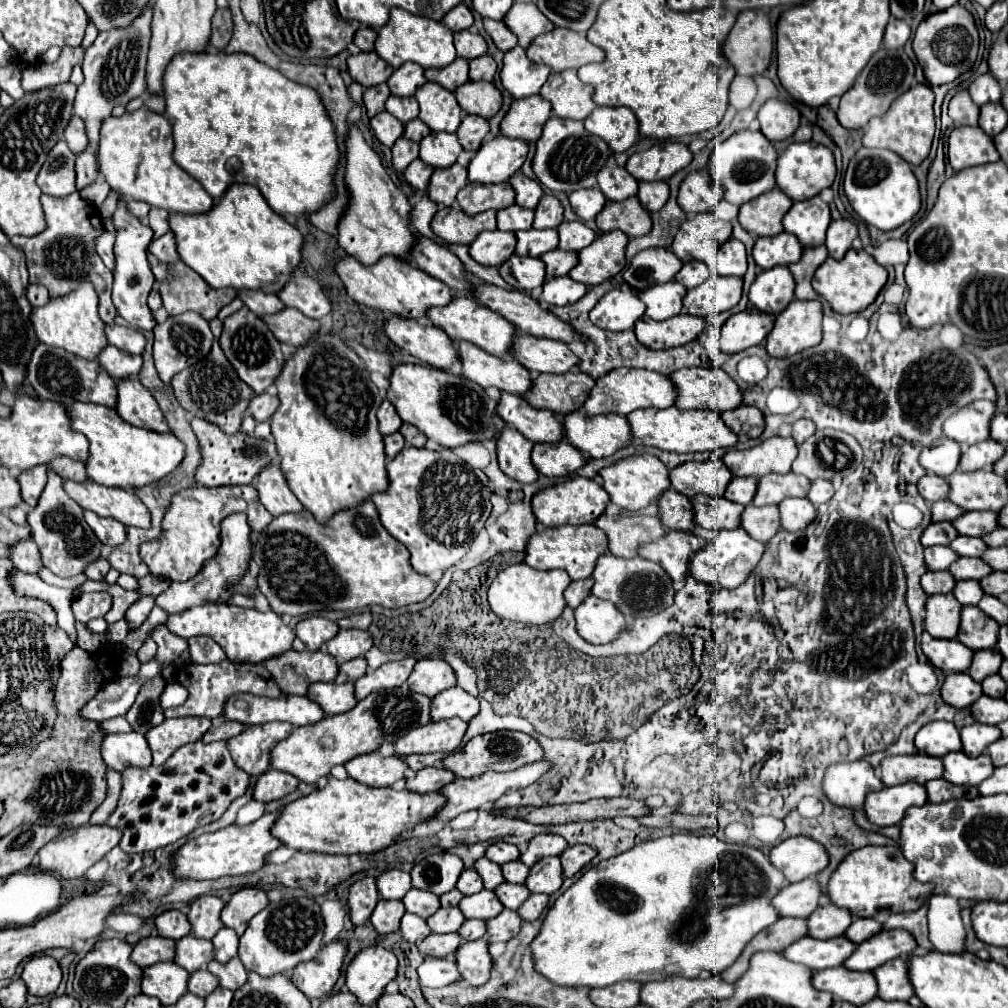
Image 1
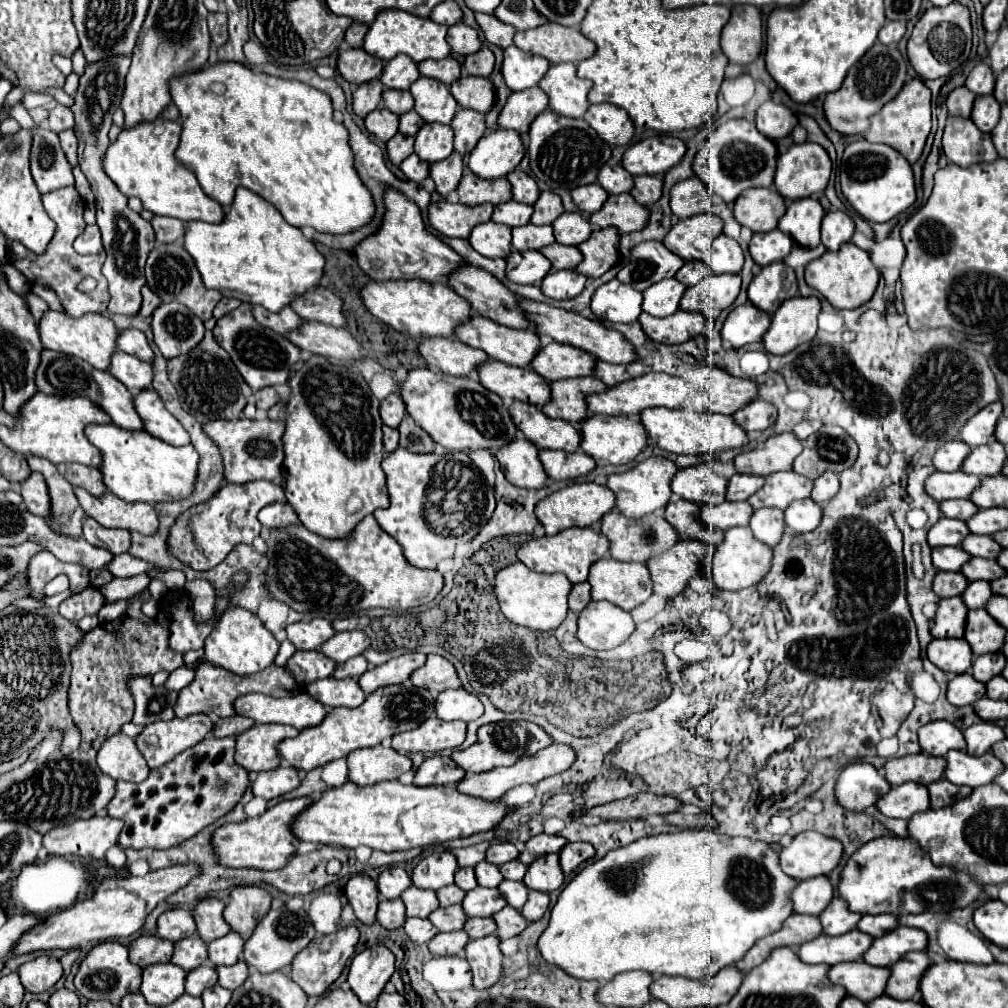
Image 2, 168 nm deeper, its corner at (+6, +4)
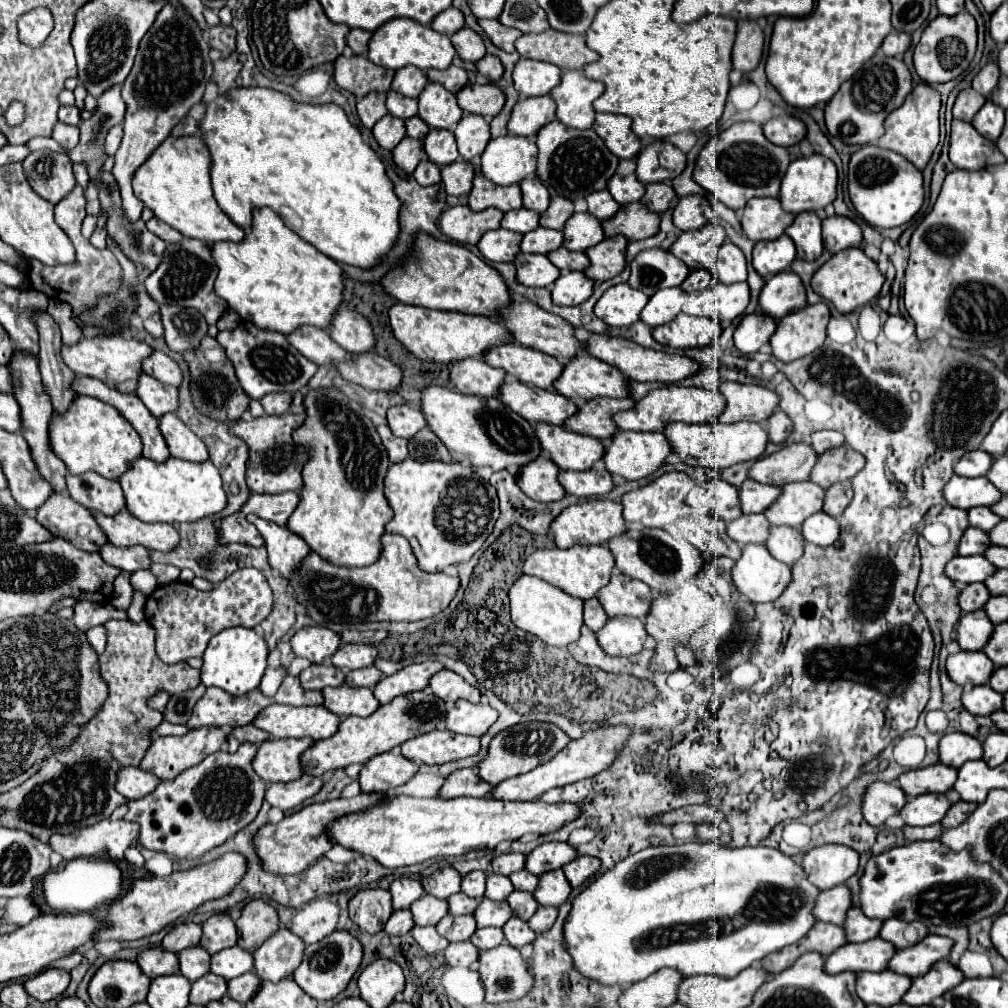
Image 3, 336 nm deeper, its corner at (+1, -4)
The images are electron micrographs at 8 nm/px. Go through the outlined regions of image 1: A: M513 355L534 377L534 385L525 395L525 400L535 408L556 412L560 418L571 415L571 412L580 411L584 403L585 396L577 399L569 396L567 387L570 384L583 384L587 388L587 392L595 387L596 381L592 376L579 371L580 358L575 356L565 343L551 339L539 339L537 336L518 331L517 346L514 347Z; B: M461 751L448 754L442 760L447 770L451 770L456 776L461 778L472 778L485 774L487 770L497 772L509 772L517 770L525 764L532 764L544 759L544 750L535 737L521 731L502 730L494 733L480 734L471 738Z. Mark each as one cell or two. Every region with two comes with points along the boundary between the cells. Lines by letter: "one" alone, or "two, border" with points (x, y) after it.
A: two, border (577, 369), (572, 369), (562, 374), (546, 372), (534, 377)
B: one

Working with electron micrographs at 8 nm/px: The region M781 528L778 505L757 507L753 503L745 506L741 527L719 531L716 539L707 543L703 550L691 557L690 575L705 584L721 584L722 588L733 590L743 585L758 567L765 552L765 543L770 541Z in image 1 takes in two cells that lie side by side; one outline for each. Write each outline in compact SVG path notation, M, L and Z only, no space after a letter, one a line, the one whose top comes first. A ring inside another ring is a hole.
M753 503L745 506L741 527L758 542L767 543L781 528L778 505L757 507Z
M745 528L719 531L714 541L707 543L703 550L691 557L689 574L699 582L709 585L719 583L722 588L733 590L748 580L755 567L758 567L764 552L765 543L754 540Z

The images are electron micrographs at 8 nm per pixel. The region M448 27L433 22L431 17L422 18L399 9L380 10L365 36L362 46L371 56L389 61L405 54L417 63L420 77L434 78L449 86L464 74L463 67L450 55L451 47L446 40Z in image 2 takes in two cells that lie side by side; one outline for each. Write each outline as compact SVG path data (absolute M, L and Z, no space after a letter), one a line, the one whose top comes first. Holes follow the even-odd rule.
M399 9L380 10L373 23L370 24L362 48L371 56L383 61L405 54L419 65L427 59L442 60L450 55L452 51L446 40L447 32L447 26L433 22L431 17L422 18Z
M449 55L442 60L427 59L420 62L418 65L420 77L434 78L446 86L453 84L464 74L463 67L455 59Z

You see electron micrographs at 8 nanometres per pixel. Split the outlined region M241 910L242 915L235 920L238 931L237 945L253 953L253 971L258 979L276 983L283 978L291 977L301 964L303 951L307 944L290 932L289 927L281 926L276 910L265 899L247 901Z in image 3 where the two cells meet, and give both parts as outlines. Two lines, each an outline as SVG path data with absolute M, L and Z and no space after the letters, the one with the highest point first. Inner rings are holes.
M265 899L247 901L241 910L242 915L235 920L238 931L237 945L254 953L267 938L279 930L279 916Z
M281 926L253 953L253 971L260 981L280 982L300 966L305 946L301 938Z

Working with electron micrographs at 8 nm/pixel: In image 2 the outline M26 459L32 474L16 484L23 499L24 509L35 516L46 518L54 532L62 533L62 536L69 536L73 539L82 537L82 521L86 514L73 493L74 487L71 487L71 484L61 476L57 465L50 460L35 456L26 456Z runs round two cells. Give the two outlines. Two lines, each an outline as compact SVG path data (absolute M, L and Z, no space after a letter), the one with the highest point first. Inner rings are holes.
M26 456L29 469L40 472L48 488L50 499L49 516L46 517L49 526L62 536L79 538L83 535L82 521L86 517L85 511L73 493L74 487L61 476L57 465L35 456Z
M32 471L29 477L16 484L23 499L23 507L35 516L46 518L49 516L50 499L48 488L40 472Z

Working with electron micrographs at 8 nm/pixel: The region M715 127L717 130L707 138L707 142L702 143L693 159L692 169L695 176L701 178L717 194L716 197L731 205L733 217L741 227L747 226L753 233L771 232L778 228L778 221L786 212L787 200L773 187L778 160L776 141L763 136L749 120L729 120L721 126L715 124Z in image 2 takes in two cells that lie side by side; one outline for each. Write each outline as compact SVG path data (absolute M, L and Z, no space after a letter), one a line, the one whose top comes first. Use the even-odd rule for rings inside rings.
M729 120L718 126L717 130L702 143L693 159L692 169L695 176L701 178L716 197L726 204L735 203L741 192L753 187L772 187L776 172L778 151L776 141L770 140L757 130L749 120Z
M753 187L741 192L731 204L733 217L739 225L747 226L753 233L771 232L778 228L778 221L786 212L787 200L774 187Z

